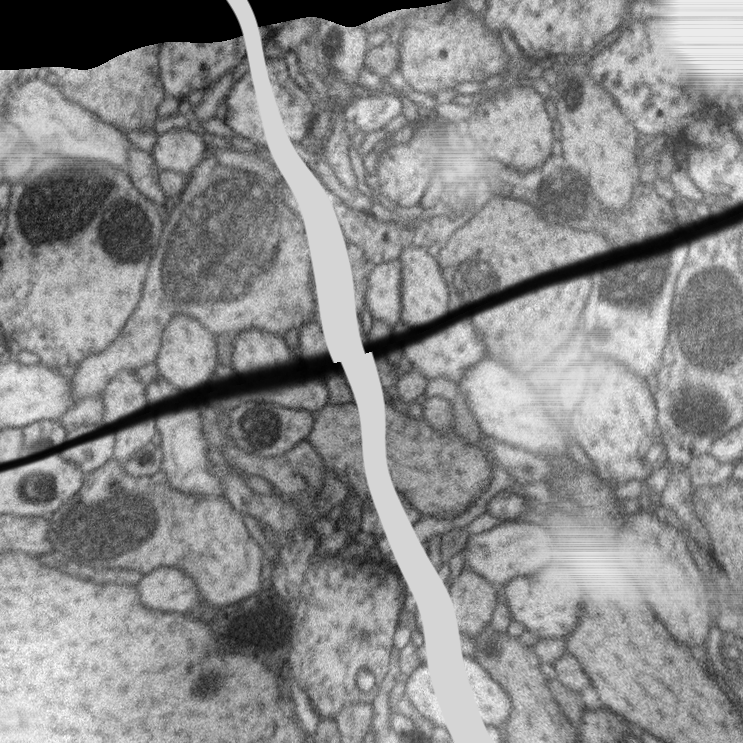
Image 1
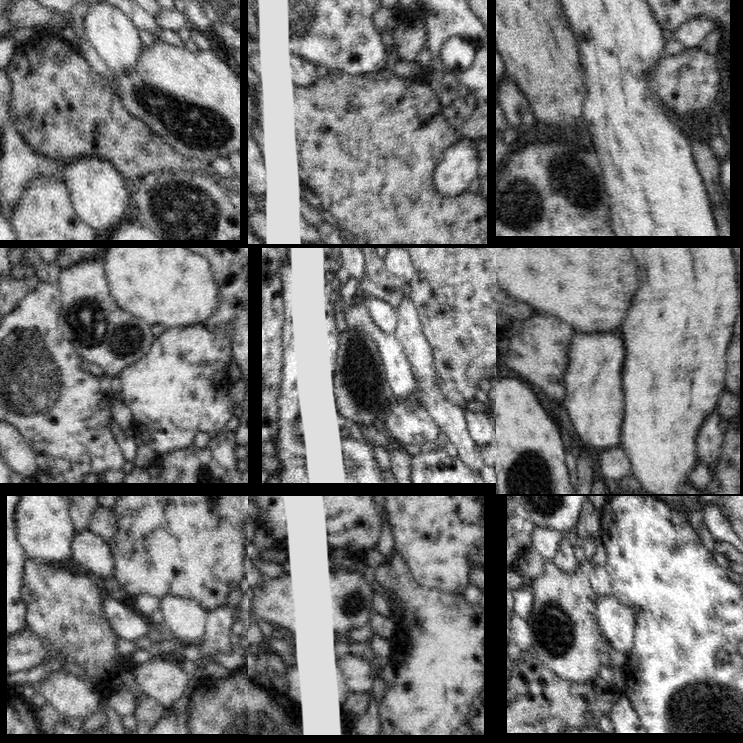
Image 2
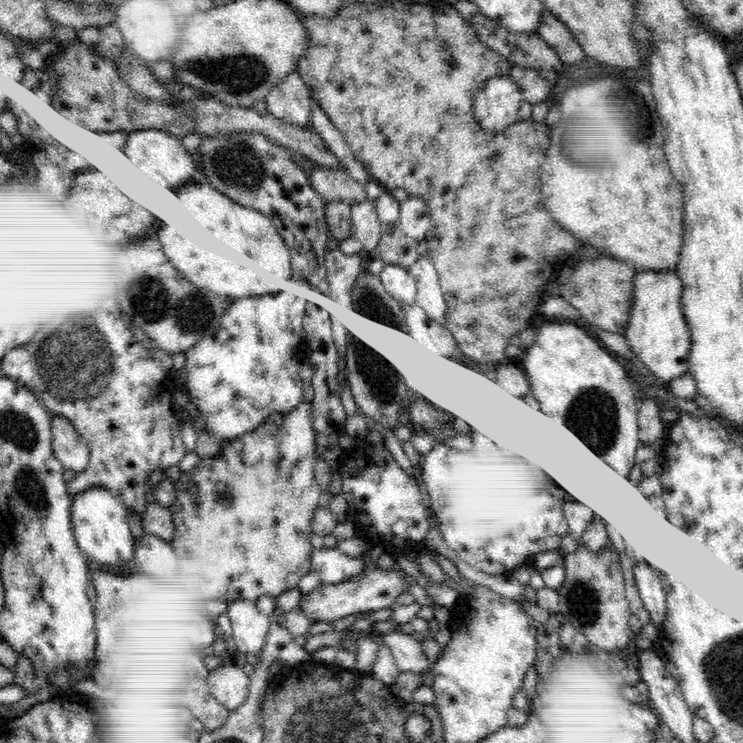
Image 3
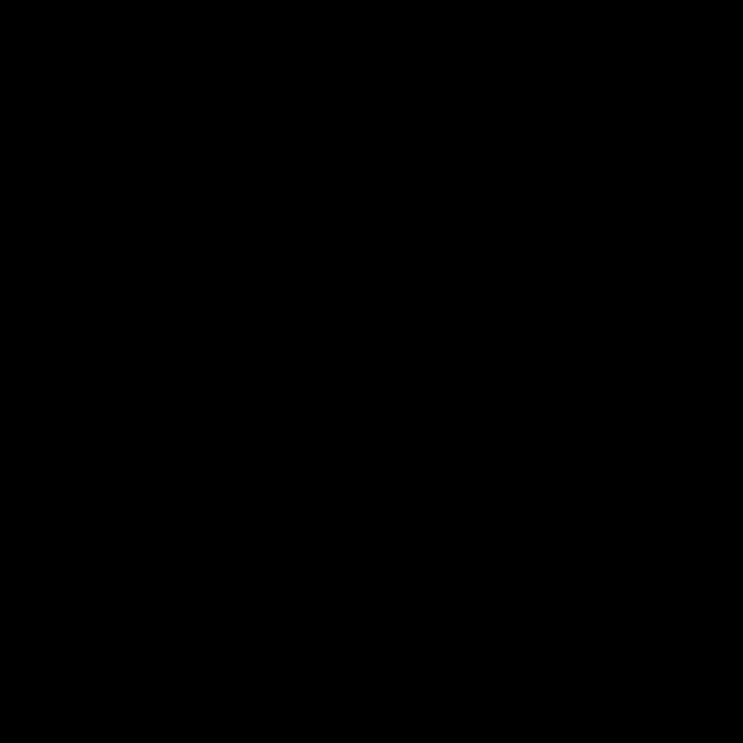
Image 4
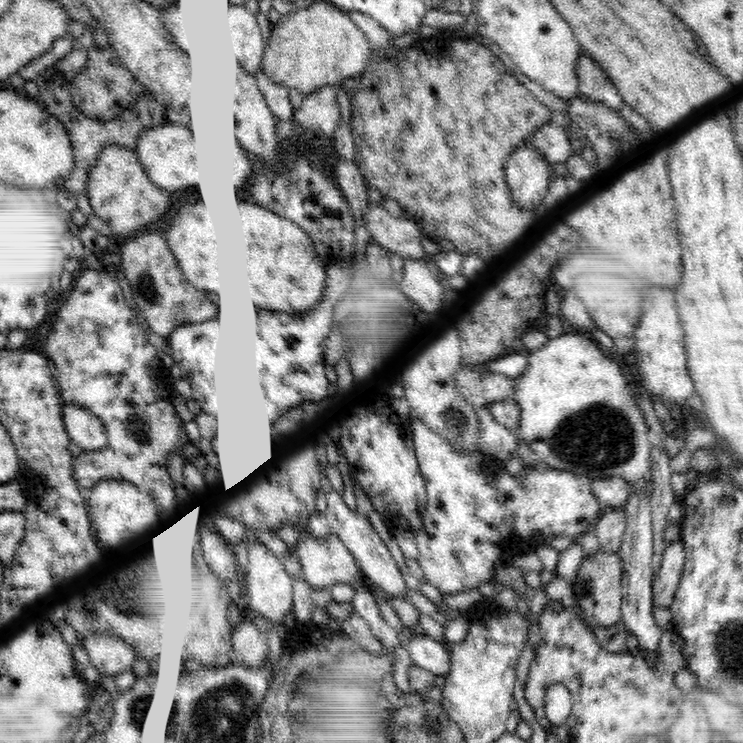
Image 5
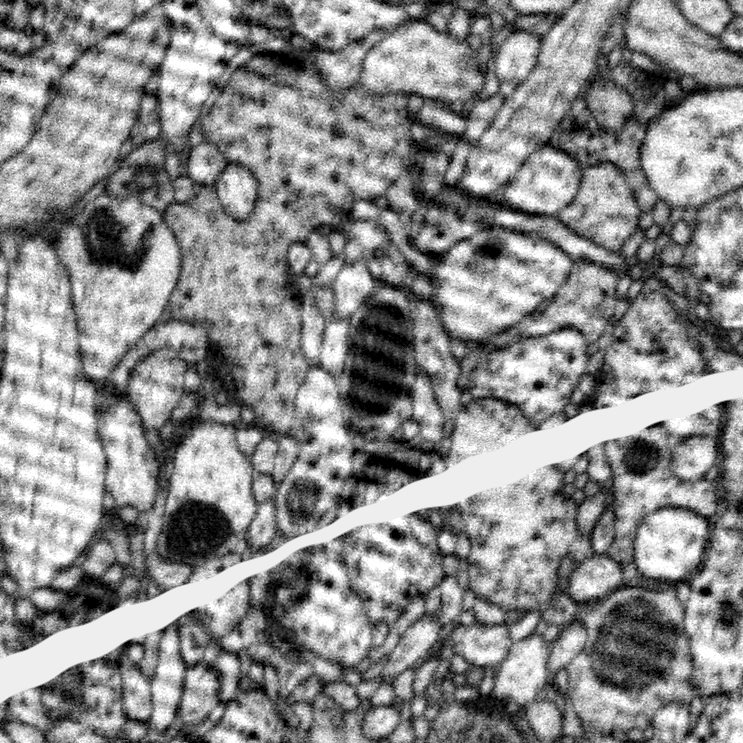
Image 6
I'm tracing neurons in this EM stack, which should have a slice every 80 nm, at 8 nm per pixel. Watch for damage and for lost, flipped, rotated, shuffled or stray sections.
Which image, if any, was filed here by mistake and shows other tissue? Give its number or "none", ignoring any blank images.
1

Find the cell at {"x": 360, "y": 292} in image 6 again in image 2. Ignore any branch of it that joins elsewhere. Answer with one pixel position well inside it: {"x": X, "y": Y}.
{"x": 353, "y": 257}

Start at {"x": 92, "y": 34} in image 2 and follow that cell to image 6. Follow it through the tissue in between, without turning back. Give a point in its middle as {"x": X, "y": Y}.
{"x": 516, "y": 58}

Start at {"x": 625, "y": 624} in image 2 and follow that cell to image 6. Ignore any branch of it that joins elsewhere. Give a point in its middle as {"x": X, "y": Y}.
{"x": 136, "y": 693}

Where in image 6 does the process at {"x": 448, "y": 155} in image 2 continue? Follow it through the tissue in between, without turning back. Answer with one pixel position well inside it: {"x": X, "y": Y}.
{"x": 236, "y": 191}

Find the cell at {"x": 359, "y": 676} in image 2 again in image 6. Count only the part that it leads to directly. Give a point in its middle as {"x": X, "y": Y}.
{"x": 379, "y": 722}

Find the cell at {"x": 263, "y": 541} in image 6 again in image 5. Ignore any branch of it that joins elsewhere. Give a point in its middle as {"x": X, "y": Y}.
{"x": 499, "y": 441}

